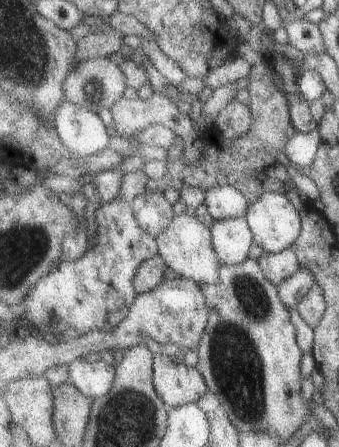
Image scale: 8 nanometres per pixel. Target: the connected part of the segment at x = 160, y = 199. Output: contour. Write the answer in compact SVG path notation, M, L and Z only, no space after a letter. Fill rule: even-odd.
M146 190L131 203L140 226L156 237L170 224L174 216L172 204L163 193Z

